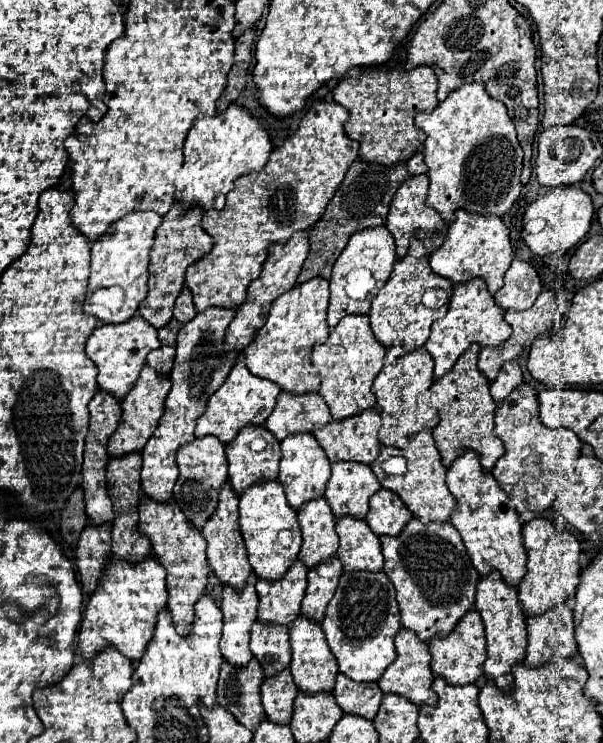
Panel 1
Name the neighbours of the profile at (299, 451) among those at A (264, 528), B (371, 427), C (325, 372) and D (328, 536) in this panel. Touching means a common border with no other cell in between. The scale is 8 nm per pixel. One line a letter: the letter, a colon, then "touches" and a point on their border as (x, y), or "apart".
A: touches (285, 495)
B: touches (321, 448)
C: apart
D: touches (309, 500)

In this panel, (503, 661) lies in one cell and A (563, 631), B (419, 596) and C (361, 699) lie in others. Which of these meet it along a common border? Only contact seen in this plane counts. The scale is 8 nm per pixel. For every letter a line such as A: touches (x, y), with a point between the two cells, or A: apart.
A: touches (526, 639)
B: touches (475, 591)
C: apart

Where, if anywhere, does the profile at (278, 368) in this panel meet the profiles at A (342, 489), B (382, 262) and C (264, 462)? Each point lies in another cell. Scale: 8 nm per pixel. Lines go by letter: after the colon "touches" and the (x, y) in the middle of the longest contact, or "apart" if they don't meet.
A: apart
B: touches (328, 305)
C: apart

